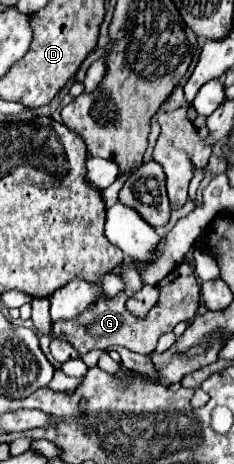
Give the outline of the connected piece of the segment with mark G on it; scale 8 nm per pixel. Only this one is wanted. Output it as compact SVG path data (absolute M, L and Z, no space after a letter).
M123 262L113 269L115 274L120 274L124 280L124 290L118 296L100 296L100 300L96 300L96 304L92 304L92 308L88 308L88 312L82 312L80 316L76 316L76 320L56 320L52 322L52 336L54 338L62 338L66 340L70 346L74 346L80 356L84 356L90 350L104 350L108 346L124 346L130 352L138 352L138 354L150 354L156 344L158 338L166 332L172 332L172 328L182 322L182 320L192 320L196 316L198 304L200 304L200 286L198 280L194 276L194 270L190 264L182 262L178 264L162 282L160 282L160 300L158 304L148 312L148 316L144 320L136 320L128 310L126 310L126 302L134 292L138 292L142 287L142 280L136 268Z

